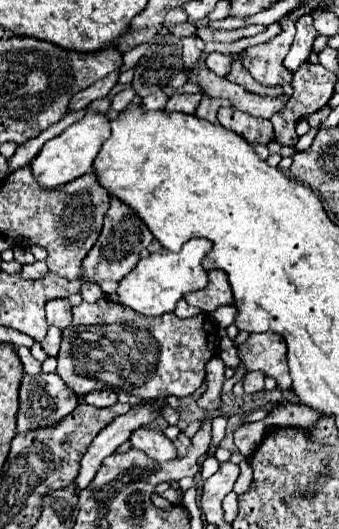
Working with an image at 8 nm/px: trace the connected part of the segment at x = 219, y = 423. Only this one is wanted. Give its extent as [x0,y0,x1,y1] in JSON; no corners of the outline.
[207,415,228,457]

